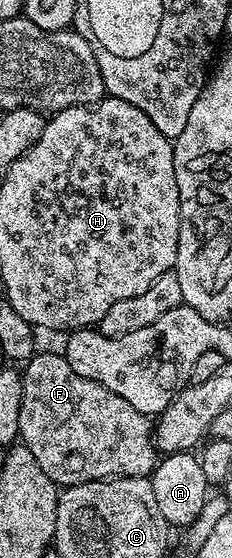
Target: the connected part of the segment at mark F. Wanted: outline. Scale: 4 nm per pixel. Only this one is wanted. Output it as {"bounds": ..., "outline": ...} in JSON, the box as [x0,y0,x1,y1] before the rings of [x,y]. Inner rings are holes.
{"bounds":[21,352,156,488],"outline":[[[36,352],[21,370],[21,445],[33,452],[37,464],[60,488],[104,482],[107,478],[145,478],[155,471],[156,459],[143,458],[139,429],[144,411],[133,408],[109,388],[73,372],[66,357]]]}

